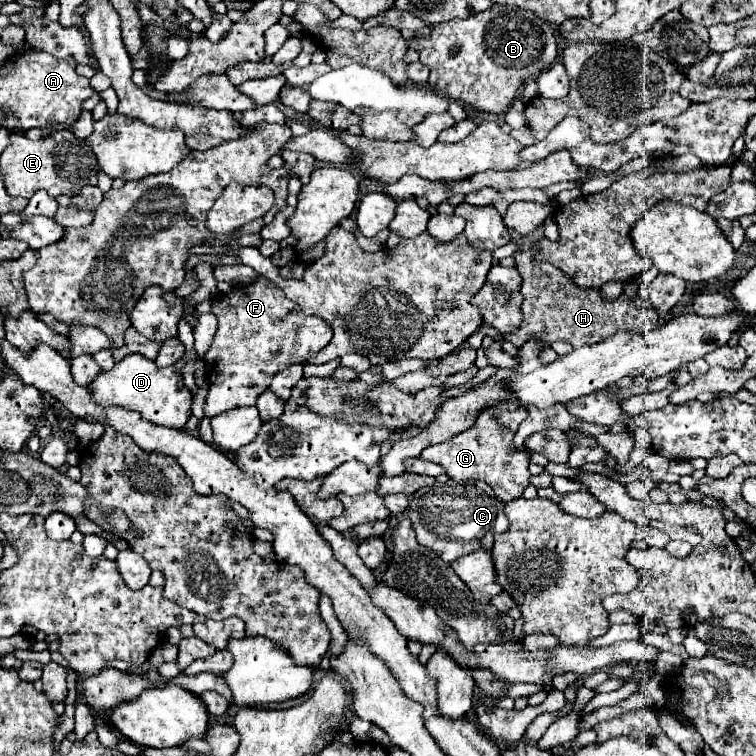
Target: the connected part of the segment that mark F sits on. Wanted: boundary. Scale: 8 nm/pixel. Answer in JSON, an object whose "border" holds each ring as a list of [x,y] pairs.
{"border":[[[262,277],[252,285],[234,289],[230,295],[214,301],[212,311],[218,317],[218,333],[204,355],[210,377],[210,389],[204,403],[206,417],[216,417],[232,407],[256,405],[258,395],[270,385],[274,373],[292,363],[310,361],[310,357],[332,339],[332,329],[326,321],[314,315],[300,315],[298,305],[290,301],[282,289]]]}

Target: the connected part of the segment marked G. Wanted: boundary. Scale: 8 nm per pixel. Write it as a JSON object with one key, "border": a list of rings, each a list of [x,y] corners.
{"border":[[[502,405],[502,409],[486,409],[480,413],[476,425],[466,431],[460,433],[444,443],[438,445],[430,445],[426,447],[418,457],[424,461],[432,461],[444,467],[446,475],[450,475],[450,479],[458,479],[458,481],[466,481],[466,479],[480,479],[484,483],[488,483],[496,497],[504,503],[512,501],[512,499],[520,499],[522,491],[530,485],[530,451],[528,449],[514,449],[512,439],[514,433],[518,429],[518,425],[528,417],[528,409],[506,409],[506,405]]]}

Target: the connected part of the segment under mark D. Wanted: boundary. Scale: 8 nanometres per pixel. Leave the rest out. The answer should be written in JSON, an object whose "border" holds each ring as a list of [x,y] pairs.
{"border":[[[128,355],[110,371],[102,371],[90,383],[90,391],[94,401],[98,401],[102,407],[118,405],[130,411],[138,411],[146,421],[170,429],[182,429],[192,415],[192,393],[184,385],[182,375],[176,371],[176,367],[158,367],[154,361],[142,355]]]}

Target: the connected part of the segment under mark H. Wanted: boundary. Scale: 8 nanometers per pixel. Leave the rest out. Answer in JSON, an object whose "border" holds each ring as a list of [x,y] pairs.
{"border":[[[514,237],[514,241],[520,245],[520,251],[514,255],[514,259],[516,259],[516,269],[522,275],[524,321],[514,333],[504,337],[512,341],[516,347],[522,347],[530,335],[540,337],[542,343],[548,347],[554,341],[568,341],[574,347],[582,347],[582,345],[598,343],[618,331],[646,333],[656,327],[658,313],[650,305],[648,299],[640,295],[632,299],[626,293],[622,293],[618,299],[612,299],[612,301],[602,299],[600,289],[582,289],[574,285],[574,281],[570,281],[570,277],[566,277],[566,273],[562,273],[554,265],[538,267],[538,263],[534,263],[534,251],[532,251],[534,243],[528,237],[524,239]]]}

